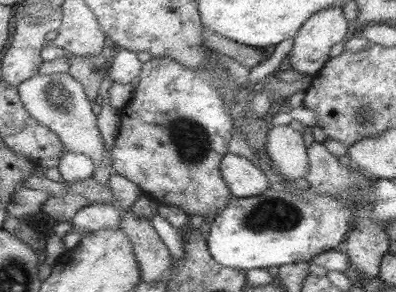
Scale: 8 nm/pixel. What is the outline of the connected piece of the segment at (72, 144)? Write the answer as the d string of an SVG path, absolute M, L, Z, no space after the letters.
M55 73L30 78L19 84L18 89L31 116L40 124L51 128L51 131L61 138L69 153L87 155L96 162L96 166L103 162L107 150L97 128L97 107L90 101L82 82L70 73Z

